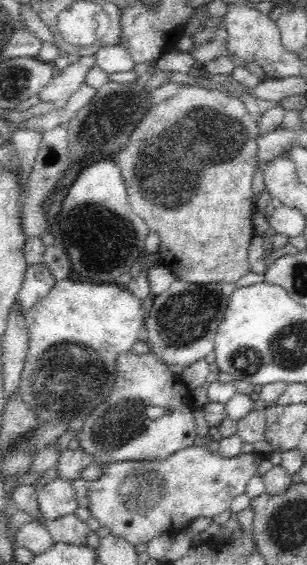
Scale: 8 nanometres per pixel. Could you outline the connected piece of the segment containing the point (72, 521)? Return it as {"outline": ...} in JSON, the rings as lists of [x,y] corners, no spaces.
{"outline":[[[69,514],[55,520],[45,520],[44,525],[52,536],[53,543],[84,545],[87,543],[89,528],[76,515]]]}

